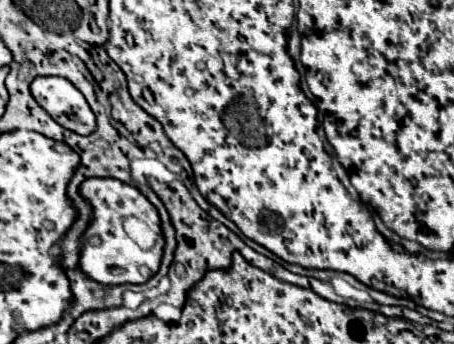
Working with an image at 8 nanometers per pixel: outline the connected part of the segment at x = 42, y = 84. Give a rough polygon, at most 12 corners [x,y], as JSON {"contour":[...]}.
{"contour":[[59,76],[29,86],[35,100],[75,100],[75,86]]}

